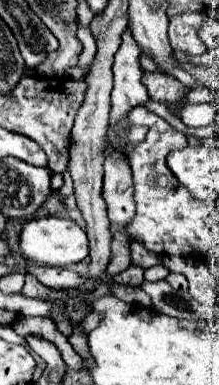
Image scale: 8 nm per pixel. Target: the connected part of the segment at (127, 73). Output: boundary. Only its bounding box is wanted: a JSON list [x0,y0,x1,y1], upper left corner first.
[110,29,148,127]

